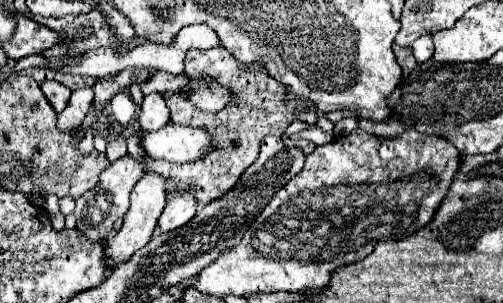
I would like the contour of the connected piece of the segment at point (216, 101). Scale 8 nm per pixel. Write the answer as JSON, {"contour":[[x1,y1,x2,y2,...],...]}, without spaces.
{"contour":[[190,80,190,84,186,88,194,90,190,100,192,100,192,104,196,104,204,112,218,112,218,110,228,106,228,100,230,100,228,88,224,88,216,82,212,82,212,84,202,84,202,82,192,84,192,80]]}

